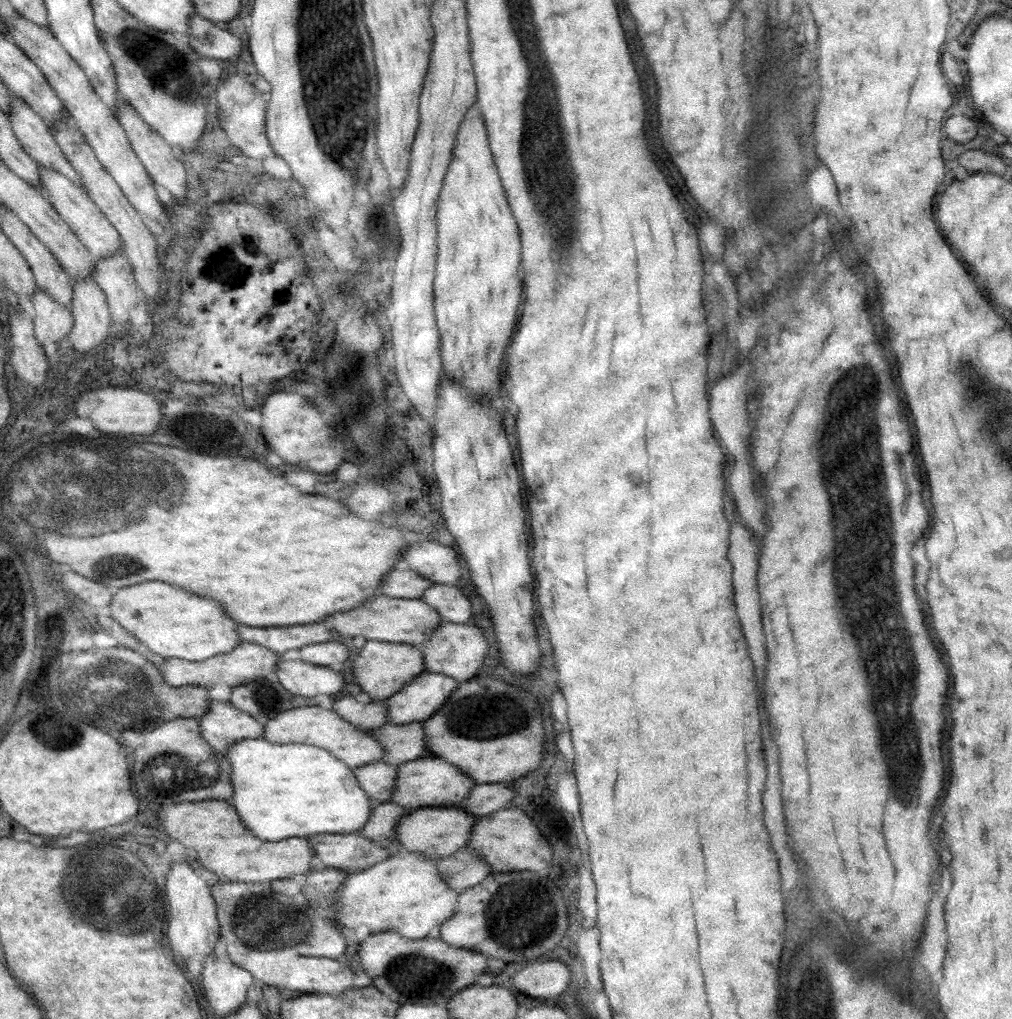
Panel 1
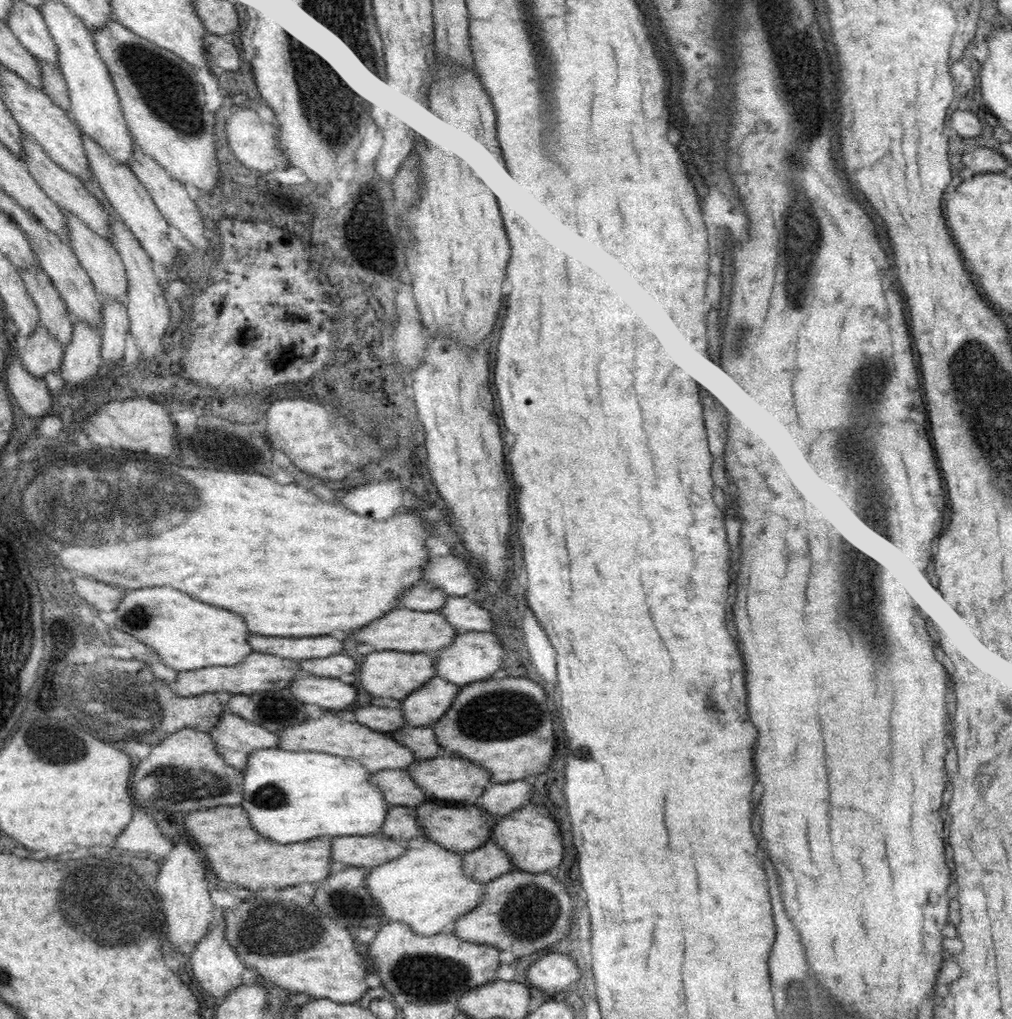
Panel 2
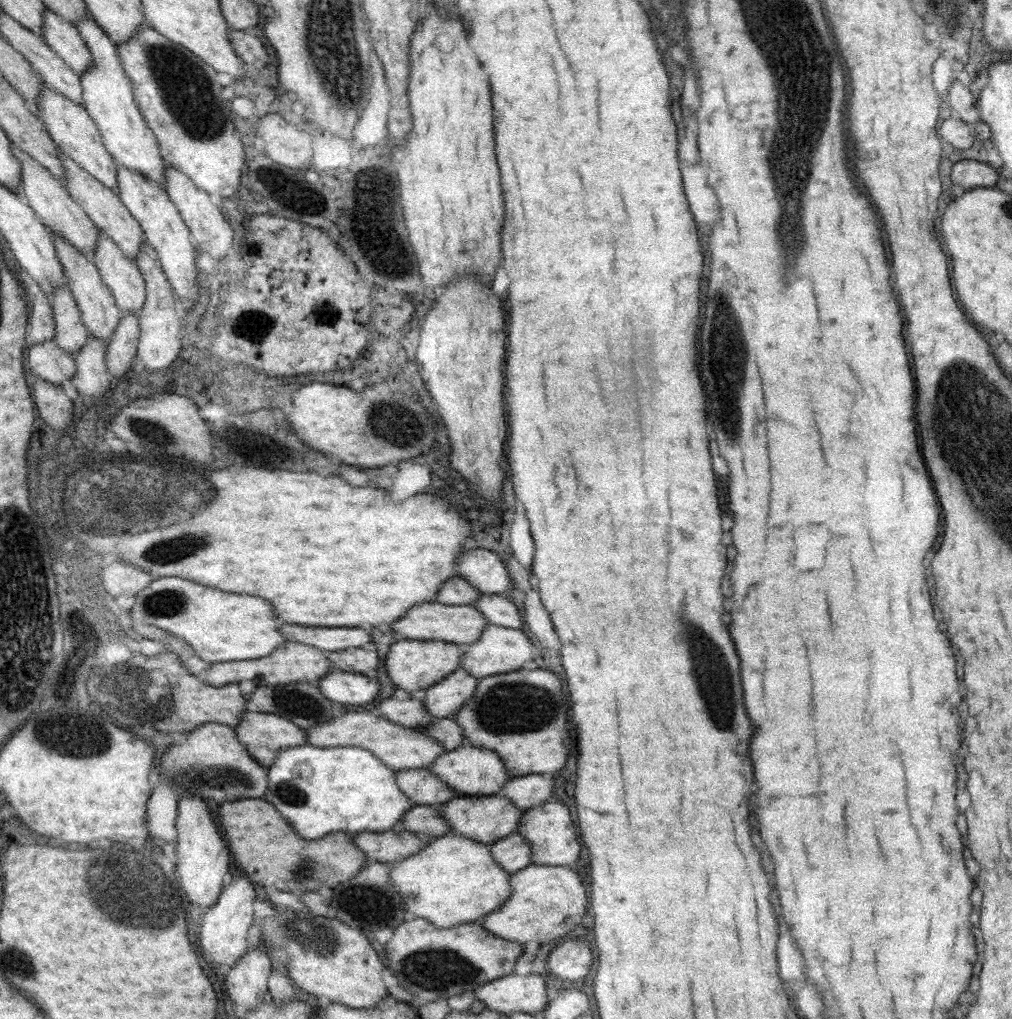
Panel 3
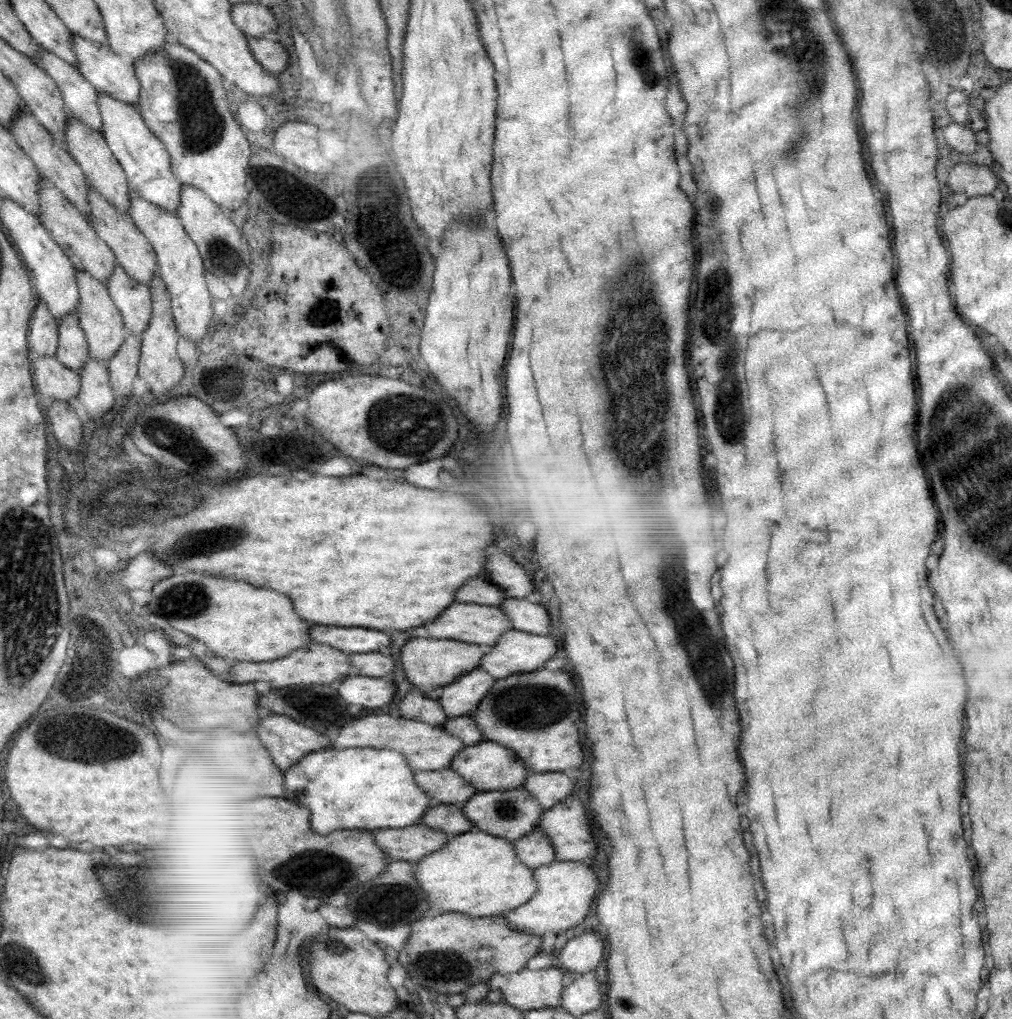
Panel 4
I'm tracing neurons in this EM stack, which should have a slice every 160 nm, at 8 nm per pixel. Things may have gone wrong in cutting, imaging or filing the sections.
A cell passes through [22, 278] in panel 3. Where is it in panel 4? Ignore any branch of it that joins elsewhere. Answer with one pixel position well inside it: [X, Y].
[42, 337]

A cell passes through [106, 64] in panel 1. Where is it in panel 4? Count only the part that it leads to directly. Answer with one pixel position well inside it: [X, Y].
[145, 161]

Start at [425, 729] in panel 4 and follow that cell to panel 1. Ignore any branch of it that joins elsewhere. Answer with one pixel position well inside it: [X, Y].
[320, 727]

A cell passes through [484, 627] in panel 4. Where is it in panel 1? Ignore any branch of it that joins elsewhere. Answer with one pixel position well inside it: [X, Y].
[388, 620]

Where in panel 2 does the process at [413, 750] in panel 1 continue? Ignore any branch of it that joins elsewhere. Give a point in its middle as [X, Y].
[421, 741]

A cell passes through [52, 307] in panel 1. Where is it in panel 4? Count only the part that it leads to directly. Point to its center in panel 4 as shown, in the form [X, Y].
[54, 381]

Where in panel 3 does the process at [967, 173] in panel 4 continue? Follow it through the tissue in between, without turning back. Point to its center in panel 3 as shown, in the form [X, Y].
[969, 174]

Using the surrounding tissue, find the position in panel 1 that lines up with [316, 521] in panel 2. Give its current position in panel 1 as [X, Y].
[326, 510]

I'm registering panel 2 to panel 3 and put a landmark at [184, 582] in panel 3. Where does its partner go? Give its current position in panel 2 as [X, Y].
[176, 591]

